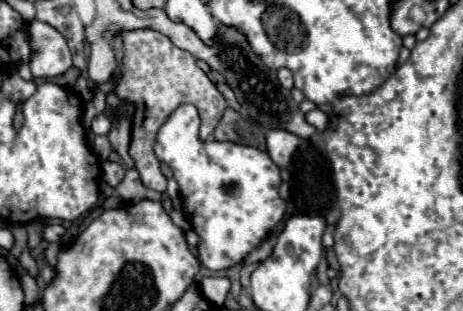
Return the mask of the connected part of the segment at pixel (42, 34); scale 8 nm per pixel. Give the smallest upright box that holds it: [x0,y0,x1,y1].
[30,21,72,79]

